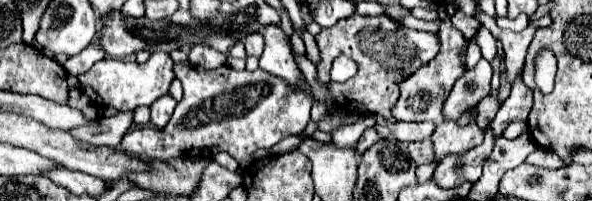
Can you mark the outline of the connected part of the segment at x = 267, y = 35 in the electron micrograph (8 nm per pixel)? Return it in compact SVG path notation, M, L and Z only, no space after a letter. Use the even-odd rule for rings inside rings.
M276 24L264 28L262 36L264 36L264 52L260 56L260 68L294 84L300 78L300 72L294 62L294 54L290 50L290 38Z

